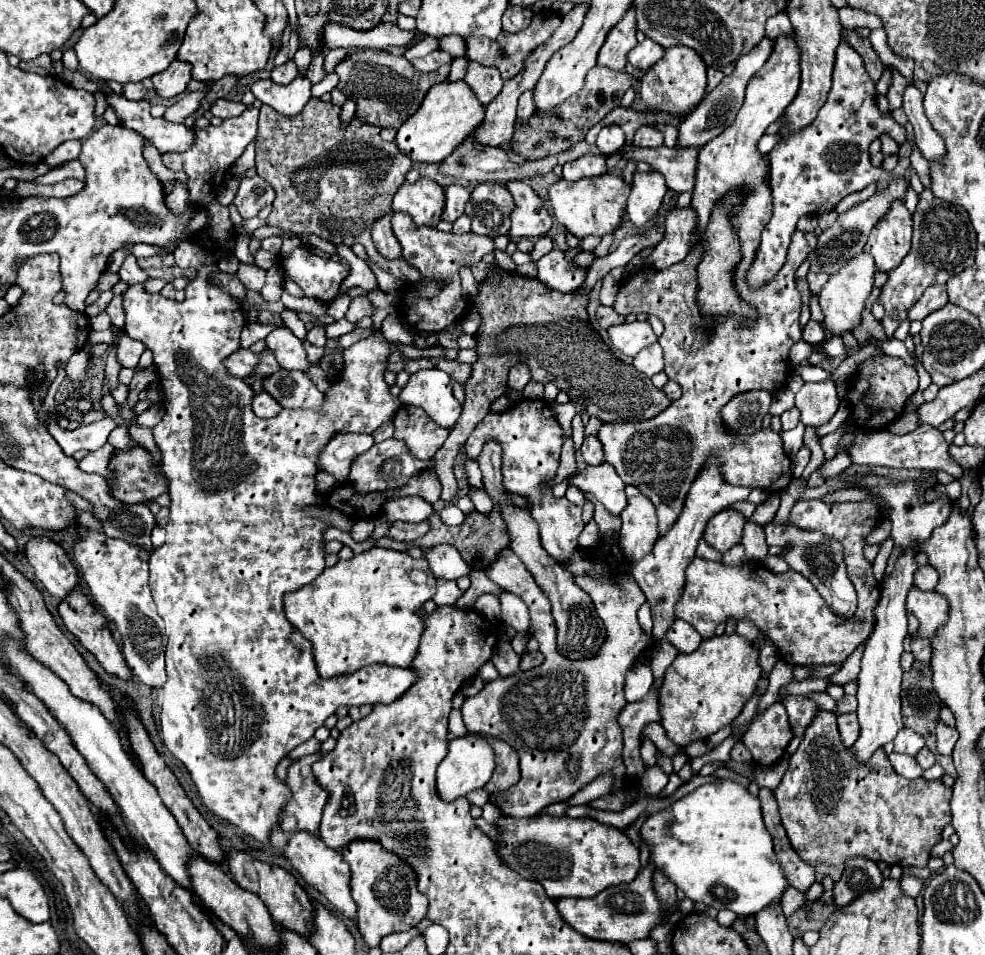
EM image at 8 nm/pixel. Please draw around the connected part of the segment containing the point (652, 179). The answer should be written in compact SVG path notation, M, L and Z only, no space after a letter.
M656 171L634 173L632 193L628 197L628 219L634 227L644 227L660 209L662 197L666 193L664 177Z

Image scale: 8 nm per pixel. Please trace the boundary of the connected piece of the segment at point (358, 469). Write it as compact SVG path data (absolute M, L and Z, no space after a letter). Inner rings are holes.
M386 439L382 443L376 443L372 449L368 449L366 453L362 453L360 457L356 457L352 461L352 469L350 469L348 479L350 479L350 485L354 485L354 489L358 493L388 491L388 489L396 489L400 485L406 485L410 477L414 477L418 471L424 471L426 467L428 467L426 461L412 457L410 449L404 445L404 441Z

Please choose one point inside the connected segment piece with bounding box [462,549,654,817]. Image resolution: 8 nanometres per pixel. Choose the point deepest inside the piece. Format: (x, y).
(560, 717)

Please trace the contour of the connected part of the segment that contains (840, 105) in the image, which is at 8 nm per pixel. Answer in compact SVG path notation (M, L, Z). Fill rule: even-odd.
M840 43L836 49L836 63L834 63L834 73L832 73L832 87L828 93L826 103L822 105L822 109L818 111L818 117L804 129L800 129L798 133L792 133L788 137L782 137L774 149L768 153L768 161L770 161L770 187L772 187L772 219L766 225L766 229L762 231L762 243L758 247L758 253L746 273L746 283L752 289L758 289L762 285L766 285L776 273L778 269L786 262L787 250L790 244L790 235L796 231L796 221L802 215L820 215L820 213L828 213L836 207L836 203L840 199L844 199L850 193L862 191L864 187L872 185L872 183L880 183L880 181L890 181L892 173L882 169L882 167L874 167L870 163L870 153L868 153L868 145L878 139L882 133L888 133L896 143L904 143L904 127L900 127L890 115L882 115L876 107L876 89L874 89L874 81L868 77L860 55L848 45L848 43Z

